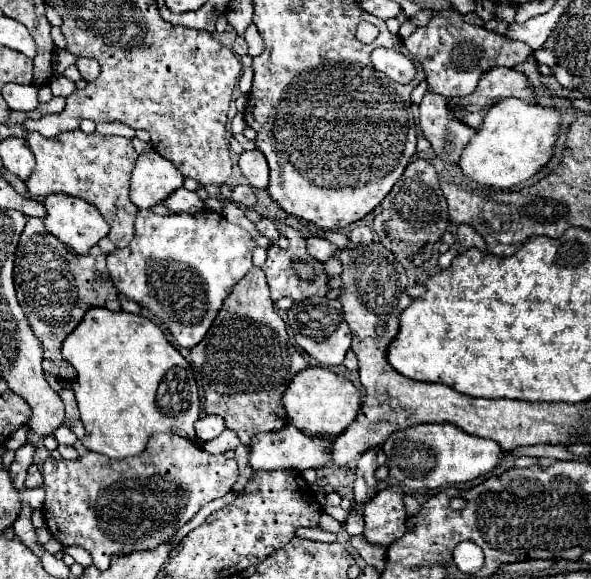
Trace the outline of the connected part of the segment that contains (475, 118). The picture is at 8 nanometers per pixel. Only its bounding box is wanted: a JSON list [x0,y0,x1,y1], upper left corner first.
[448,67,536,129]

